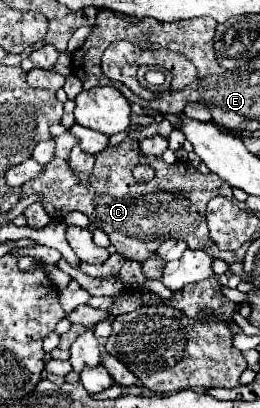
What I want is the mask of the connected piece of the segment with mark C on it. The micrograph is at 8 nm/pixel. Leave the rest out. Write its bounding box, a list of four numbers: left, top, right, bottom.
[21,137,237,263]

